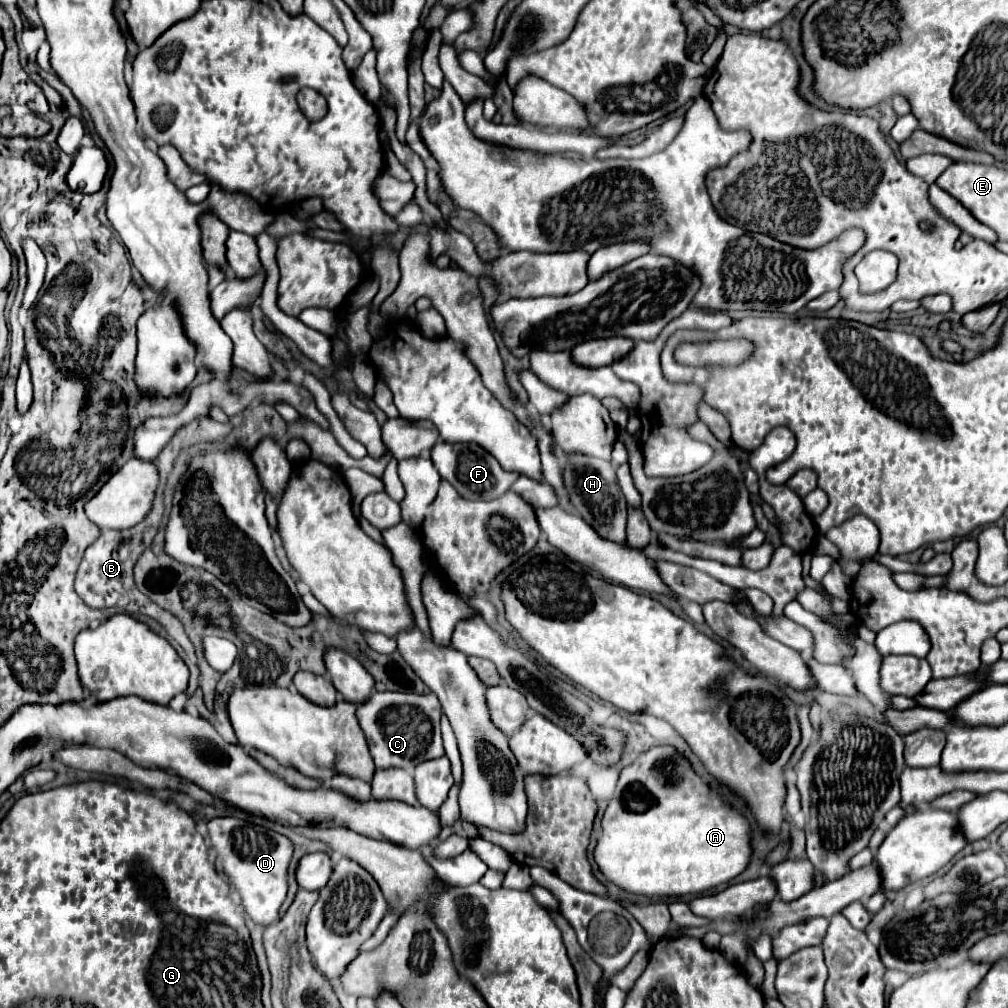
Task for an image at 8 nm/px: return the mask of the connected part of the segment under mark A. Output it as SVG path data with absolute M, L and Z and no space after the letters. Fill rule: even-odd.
M654 746L646 752L642 752L632 764L624 766L620 772L620 780L616 784L614 796L604 812L602 818L602 836L598 838L598 846L596 846L596 864L600 866L602 874L612 880L616 886L620 886L626 892L632 894L644 894L644 896L682 896L682 894L700 894L706 892L710 888L716 888L720 884L730 882L732 878L736 878L738 874L742 874L752 858L752 828L750 822L738 814L738 810L734 810L726 800L722 800L718 794L712 794L710 786L692 770L690 762L674 748L674 746Z

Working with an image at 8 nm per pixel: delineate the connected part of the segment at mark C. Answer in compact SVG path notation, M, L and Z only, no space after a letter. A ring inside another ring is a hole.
M372 692L370 698L362 704L356 704L356 718L358 724L366 736L370 756L376 764L376 768L404 768L404 770L414 770L420 762L440 758L444 756L444 746L442 746L442 734L440 734L440 716L442 716L442 706L436 694L404 694L404 692Z

